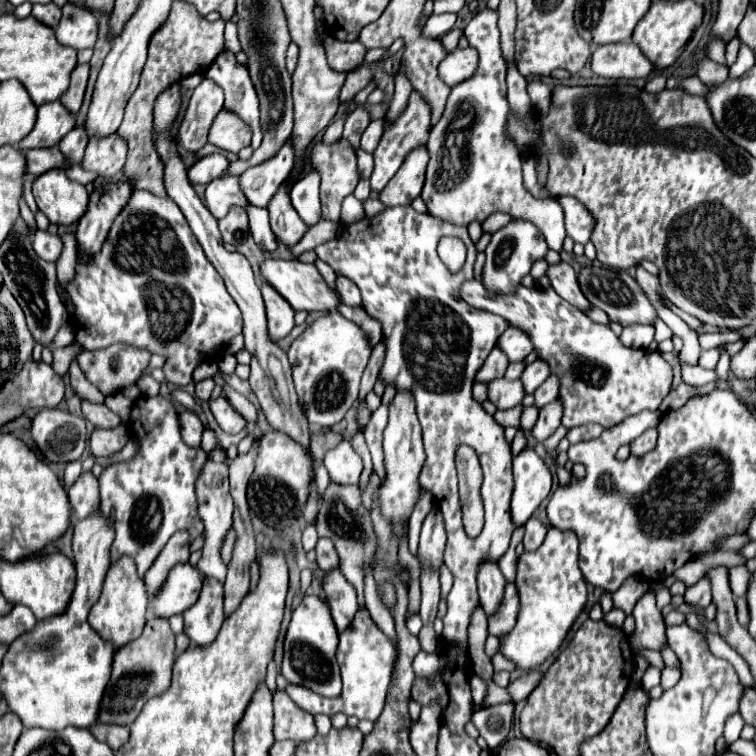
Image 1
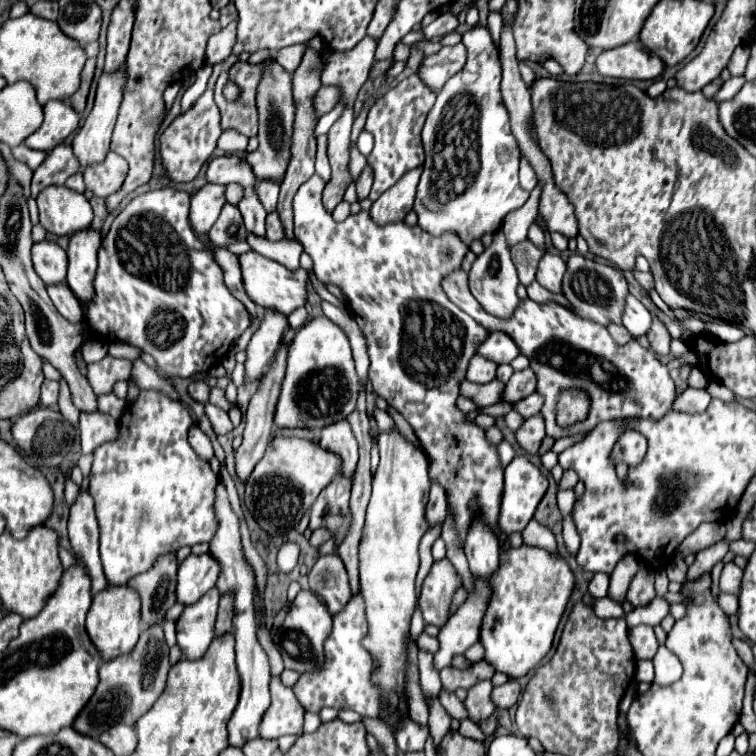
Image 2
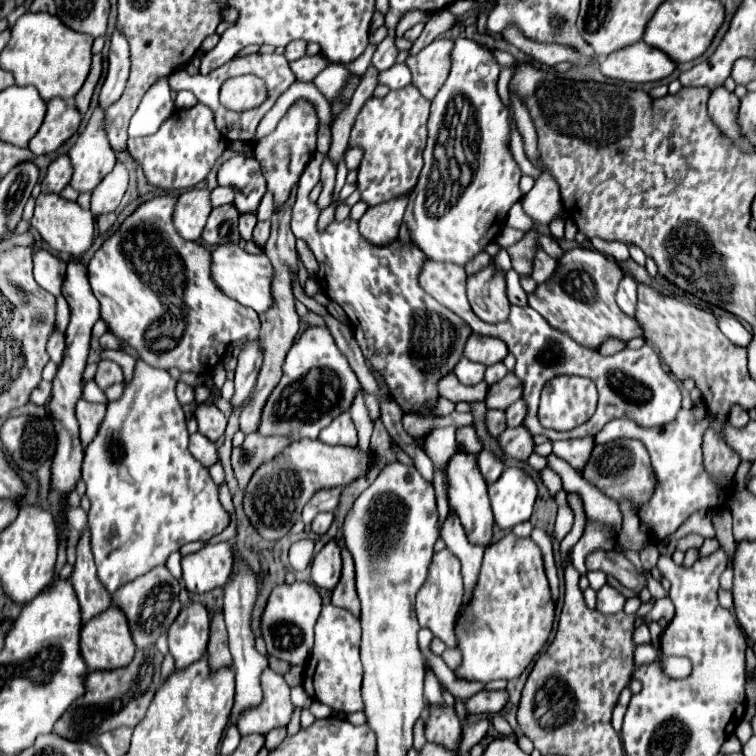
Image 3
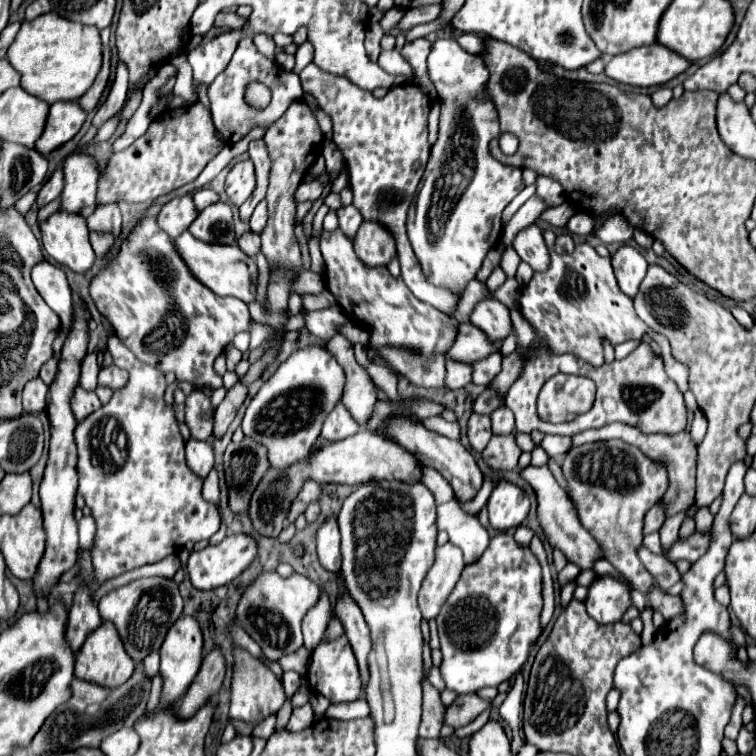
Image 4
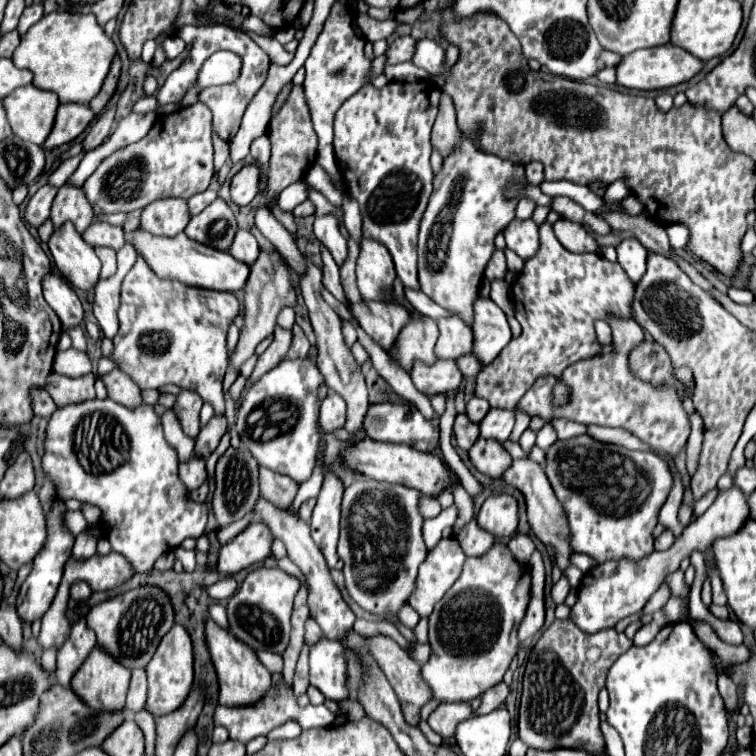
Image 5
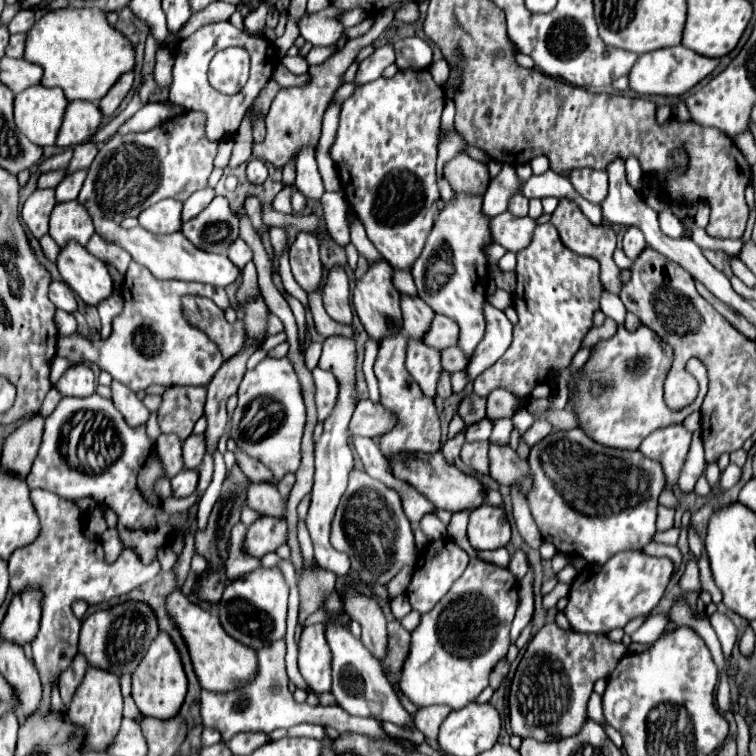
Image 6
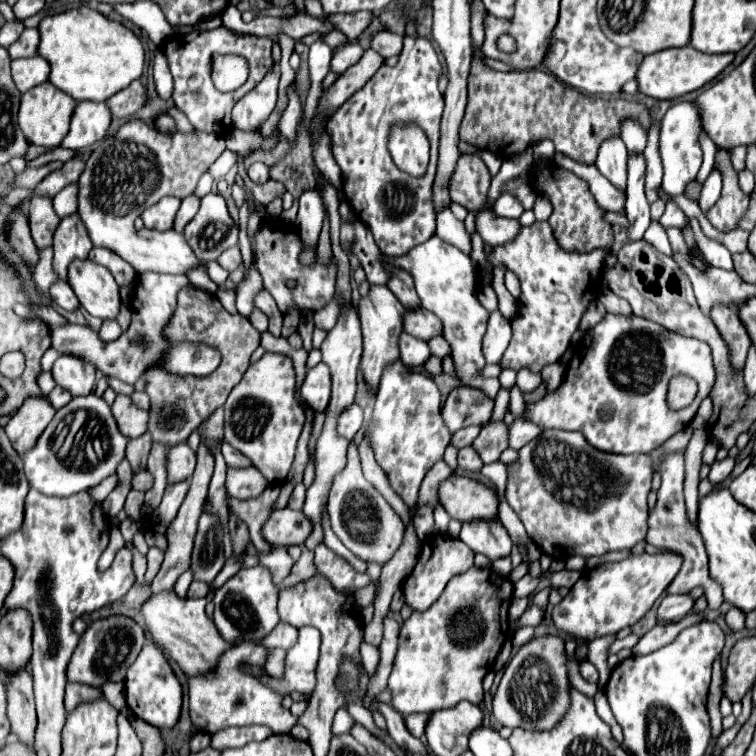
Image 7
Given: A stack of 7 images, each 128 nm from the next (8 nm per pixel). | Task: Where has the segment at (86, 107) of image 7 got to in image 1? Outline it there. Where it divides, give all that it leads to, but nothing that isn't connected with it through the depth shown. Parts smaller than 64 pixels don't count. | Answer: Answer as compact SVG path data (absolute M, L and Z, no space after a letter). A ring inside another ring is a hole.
M48 102L38 108L34 130L20 142L22 150L52 148L76 126L74 114L70 114L60 102Z

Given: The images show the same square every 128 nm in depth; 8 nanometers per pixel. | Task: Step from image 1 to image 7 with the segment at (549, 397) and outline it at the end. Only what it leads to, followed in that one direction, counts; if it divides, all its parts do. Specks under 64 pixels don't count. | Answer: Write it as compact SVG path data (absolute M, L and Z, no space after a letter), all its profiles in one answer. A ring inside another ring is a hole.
M468 426L468 428L458 430L458 432L452 436L452 444L454 444L456 448L470 446L470 444L472 444L472 440L480 434L480 428L482 428L482 426Z

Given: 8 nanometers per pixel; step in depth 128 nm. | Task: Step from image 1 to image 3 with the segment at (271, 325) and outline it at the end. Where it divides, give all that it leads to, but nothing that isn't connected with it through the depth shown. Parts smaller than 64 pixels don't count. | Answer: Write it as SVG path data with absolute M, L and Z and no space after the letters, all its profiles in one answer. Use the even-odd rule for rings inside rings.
M250 340L240 356L238 356L238 368L236 368L236 376L234 376L234 400L232 406L240 406L252 392L254 384L256 384L256 376L260 372L260 364L264 360L264 352L260 352L260 340Z

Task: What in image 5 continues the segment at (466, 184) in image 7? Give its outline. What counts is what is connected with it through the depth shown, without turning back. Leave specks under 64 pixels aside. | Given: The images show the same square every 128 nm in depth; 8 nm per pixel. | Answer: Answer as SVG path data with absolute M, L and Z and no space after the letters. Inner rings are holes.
M442 92L440 98L442 100L440 100L438 116L434 122L434 130L432 130L432 146L436 146L438 152L446 156L460 142L460 128L456 124L456 112L454 112L452 98L446 92Z

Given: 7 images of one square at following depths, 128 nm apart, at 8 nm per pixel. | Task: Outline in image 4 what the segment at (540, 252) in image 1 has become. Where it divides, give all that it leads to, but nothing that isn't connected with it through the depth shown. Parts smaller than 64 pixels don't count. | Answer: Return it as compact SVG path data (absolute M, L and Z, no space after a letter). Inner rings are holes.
M494 298L480 300L470 314L470 322L484 330L490 340L504 340L510 334L510 310Z

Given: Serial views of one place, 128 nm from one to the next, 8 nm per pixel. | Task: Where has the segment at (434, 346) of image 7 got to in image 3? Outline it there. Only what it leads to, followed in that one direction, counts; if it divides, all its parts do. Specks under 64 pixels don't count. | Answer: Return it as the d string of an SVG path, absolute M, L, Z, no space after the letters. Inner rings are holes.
M498 362L498 364L492 364L492 366L488 366L484 380L486 380L488 384L496 384L496 382L498 382L498 380L502 380L506 374L508 374L506 366L504 366L502 362Z

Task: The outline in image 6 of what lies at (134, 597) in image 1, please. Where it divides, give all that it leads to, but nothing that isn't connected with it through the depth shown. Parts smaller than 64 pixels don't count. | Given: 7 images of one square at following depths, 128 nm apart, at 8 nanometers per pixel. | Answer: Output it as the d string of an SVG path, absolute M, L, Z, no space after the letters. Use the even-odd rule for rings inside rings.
M88 668L84 682L76 688L72 702L68 706L68 718L72 724L78 724L86 730L86 746L84 750L104 752L112 744L114 736L120 730L122 720L122 692L120 692L120 678L112 676L110 672L100 672L98 668Z

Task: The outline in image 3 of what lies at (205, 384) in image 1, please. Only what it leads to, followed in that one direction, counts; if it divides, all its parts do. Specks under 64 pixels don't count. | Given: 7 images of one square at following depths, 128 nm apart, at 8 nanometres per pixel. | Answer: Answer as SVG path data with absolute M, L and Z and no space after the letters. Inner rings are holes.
M178 382L176 394L178 394L180 404L190 404L190 402L194 402L194 388L188 386L188 384L184 384L184 382Z

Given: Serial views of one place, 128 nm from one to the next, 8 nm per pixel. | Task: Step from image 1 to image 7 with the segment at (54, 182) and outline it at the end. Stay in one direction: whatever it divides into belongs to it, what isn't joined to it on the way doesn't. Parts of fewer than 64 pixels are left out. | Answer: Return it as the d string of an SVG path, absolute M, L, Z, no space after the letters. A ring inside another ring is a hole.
M74 260L68 266L68 284L80 304L98 318L116 318L120 310L120 290L108 268L92 260Z

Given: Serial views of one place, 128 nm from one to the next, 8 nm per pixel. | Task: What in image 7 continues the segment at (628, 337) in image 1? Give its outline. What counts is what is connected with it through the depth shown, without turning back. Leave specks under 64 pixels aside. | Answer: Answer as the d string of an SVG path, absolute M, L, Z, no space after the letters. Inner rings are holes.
M630 156L628 158L628 188L626 188L626 218L630 222L628 226L628 238L630 242L642 240L648 224L650 224L650 204L644 196L644 156Z

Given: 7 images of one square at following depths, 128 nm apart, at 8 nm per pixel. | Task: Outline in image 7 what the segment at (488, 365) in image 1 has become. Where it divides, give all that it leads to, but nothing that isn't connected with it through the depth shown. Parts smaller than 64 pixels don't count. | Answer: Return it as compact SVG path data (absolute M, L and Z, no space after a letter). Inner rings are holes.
M402 332L400 336L400 360L410 368L424 368L428 358L432 356L428 344L424 340L416 340L414 336Z

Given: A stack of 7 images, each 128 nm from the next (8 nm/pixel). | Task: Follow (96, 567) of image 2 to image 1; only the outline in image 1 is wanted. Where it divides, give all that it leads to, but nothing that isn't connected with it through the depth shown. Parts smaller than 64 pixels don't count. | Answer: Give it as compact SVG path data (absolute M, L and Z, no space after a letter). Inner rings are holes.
M88 470L88 472L82 472L80 478L70 486L68 494L74 510L74 520L84 520L92 512L96 512L100 502L100 490L96 480L98 478Z

